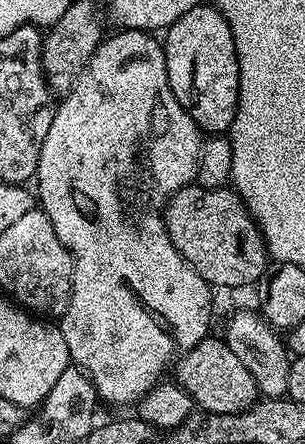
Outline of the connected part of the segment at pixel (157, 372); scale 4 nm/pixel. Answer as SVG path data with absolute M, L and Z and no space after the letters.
M126 28L125 30L119 30L115 36L107 35L103 39L102 43L98 45L98 49L92 54L92 58L86 63L86 68L76 78L76 82L72 85L69 92L65 93L57 101L54 109L54 117L52 118L52 126L48 126L48 134L44 138L44 146L40 150L38 155L38 162L36 165L36 185L38 184L38 190L36 189L36 200L40 205L41 211L46 213L46 217L52 222L52 230L56 232L56 238L60 240L62 245L70 252L71 258L74 259L74 273L72 274L72 290L70 291L70 305L66 307L66 312L60 317L60 327L62 330L62 337L64 342L68 342L68 354L71 361L77 367L81 368L85 372L87 378L94 384L95 391L98 392L99 401L103 405L105 404L130 404L130 406L137 405L139 400L144 398L144 394L148 394L148 390L152 390L152 386L156 386L163 379L162 376L167 375L168 369L175 363L176 353L184 353L188 350L192 350L202 340L207 339L208 333L206 332L210 328L210 292L212 293L211 285L204 282L204 278L200 278L200 274L196 274L196 270L191 266L187 260L176 250L176 246L172 246L172 238L168 238L168 232L166 230L166 224L162 221L163 209L165 209L167 200L170 197L176 195L180 189L185 188L187 184L191 183L198 175L198 150L200 147L200 129L189 114L182 109L180 102L176 102L176 98L172 94L170 89L170 83L168 82L168 70L166 69L166 50L160 43L157 35L149 32L139 32L136 28Z

